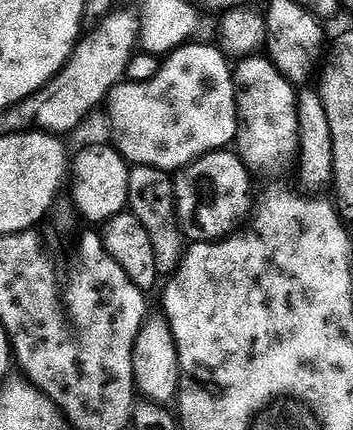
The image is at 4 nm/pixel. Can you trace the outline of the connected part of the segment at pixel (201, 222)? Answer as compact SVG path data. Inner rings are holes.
M229 149L203 155L184 168L175 179L177 219L184 238L189 241L220 241L234 234L238 223L245 218L248 220L255 207L253 183L249 178L249 168L240 155Z

